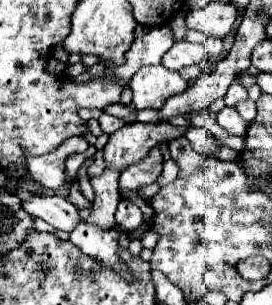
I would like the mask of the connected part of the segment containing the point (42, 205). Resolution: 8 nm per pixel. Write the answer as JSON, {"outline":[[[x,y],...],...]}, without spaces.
{"outline":[[[34,195],[32,201],[24,201],[22,205],[32,217],[40,217],[46,223],[50,223],[54,229],[66,233],[70,233],[80,223],[78,209],[68,199],[58,195],[44,195],[44,197]]]}

